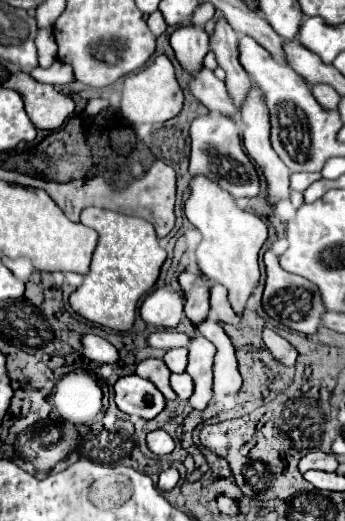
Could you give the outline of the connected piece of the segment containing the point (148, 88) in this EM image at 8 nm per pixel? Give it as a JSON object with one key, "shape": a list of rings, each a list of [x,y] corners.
{"shape":[[[156,56],[156,60],[126,76],[122,84],[122,100],[120,100],[120,114],[132,125],[162,124],[174,118],[182,108],[182,90],[174,76],[174,66],[166,56]]]}

